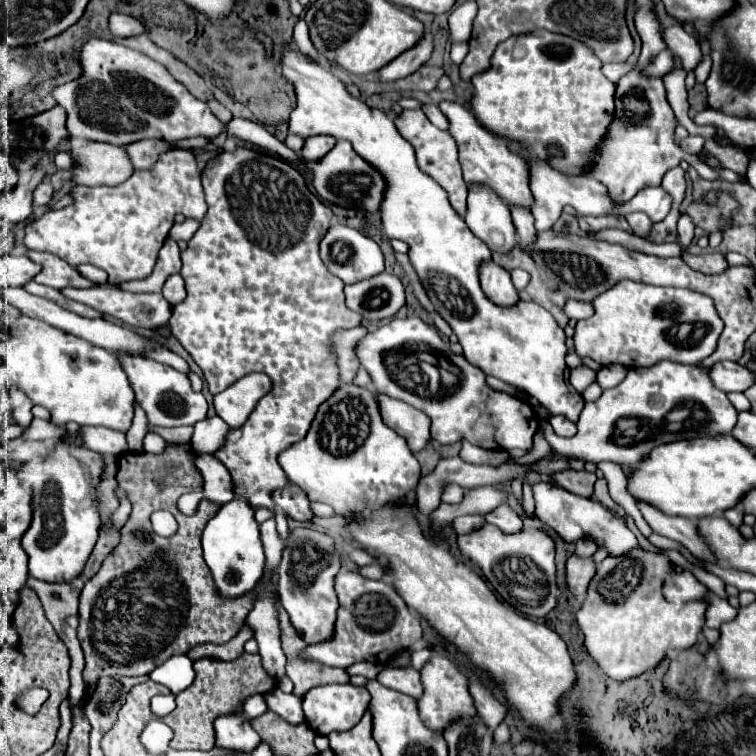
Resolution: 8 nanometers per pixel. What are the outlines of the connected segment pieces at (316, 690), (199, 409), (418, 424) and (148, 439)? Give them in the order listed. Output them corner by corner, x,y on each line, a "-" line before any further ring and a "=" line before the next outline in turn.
351,683
345,685
319,685
307,691
307,695
303,697
303,711
305,711
305,721
309,723
309,727
321,735
329,735
331,731
349,731
353,729
367,705
371,701
371,695
365,687
355,687
=
119,357
123,371
129,377
129,383
135,391
135,399
147,413
149,425
159,427
181,427
181,425
195,425
207,417
207,401
203,393
195,393
185,373
179,373
163,363
153,359
137,359
137,357
=
377,393
383,423
407,439
411,451
421,451
429,441
429,417
409,403
=
150,432
145,435
143,440
144,452
157,454
163,452
165,447
167,447
167,443
161,436

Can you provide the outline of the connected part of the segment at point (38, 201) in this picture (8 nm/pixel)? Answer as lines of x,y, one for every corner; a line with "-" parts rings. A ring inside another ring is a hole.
43,181
39,189
35,189
35,205
49,205
53,201
53,185
51,181

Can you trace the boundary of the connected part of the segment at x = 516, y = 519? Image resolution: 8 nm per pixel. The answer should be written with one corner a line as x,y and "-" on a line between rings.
501,503
495,511
489,511
485,515
485,521
493,523
493,525
497,525
501,529
505,529
505,533
517,533
519,529
523,529
521,517
507,503

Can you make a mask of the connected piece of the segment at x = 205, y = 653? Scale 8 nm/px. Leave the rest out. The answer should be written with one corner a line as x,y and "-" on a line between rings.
243,625
241,631
231,641
227,641
223,645
211,645
211,643
197,645
189,651
189,657
191,657
191,661
197,661
201,657
215,657
215,659
223,659
223,661
233,661
239,653
243,653
243,645
251,637
253,637
253,631
247,629
247,625

